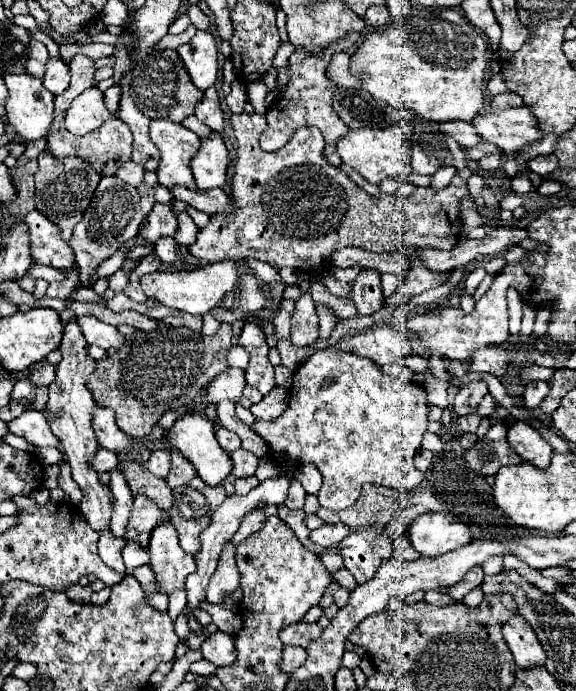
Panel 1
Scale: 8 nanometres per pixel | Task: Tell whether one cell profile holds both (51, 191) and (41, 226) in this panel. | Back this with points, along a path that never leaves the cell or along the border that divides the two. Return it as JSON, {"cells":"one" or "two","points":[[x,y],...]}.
{"cells":"two","points":[[35,208],[56,223],[62,230],[62,237],[69,242]]}

